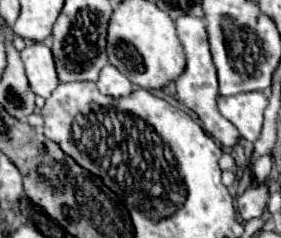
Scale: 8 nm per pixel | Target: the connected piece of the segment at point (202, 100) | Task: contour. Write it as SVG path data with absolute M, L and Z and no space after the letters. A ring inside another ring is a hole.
M184 16L176 20L176 32L178 38L186 50L186 70L184 74L176 80L176 92L178 92L178 100L182 104L186 104L190 110L194 110L198 114L198 118L202 120L204 130L222 146L234 146L238 142L238 130L236 126L232 126L232 122L228 122L218 110L216 110L216 98L218 98L218 78L216 78L216 68L212 64L212 56L210 56L210 48L208 48L208 34L206 34L206 24L202 18L196 16Z

